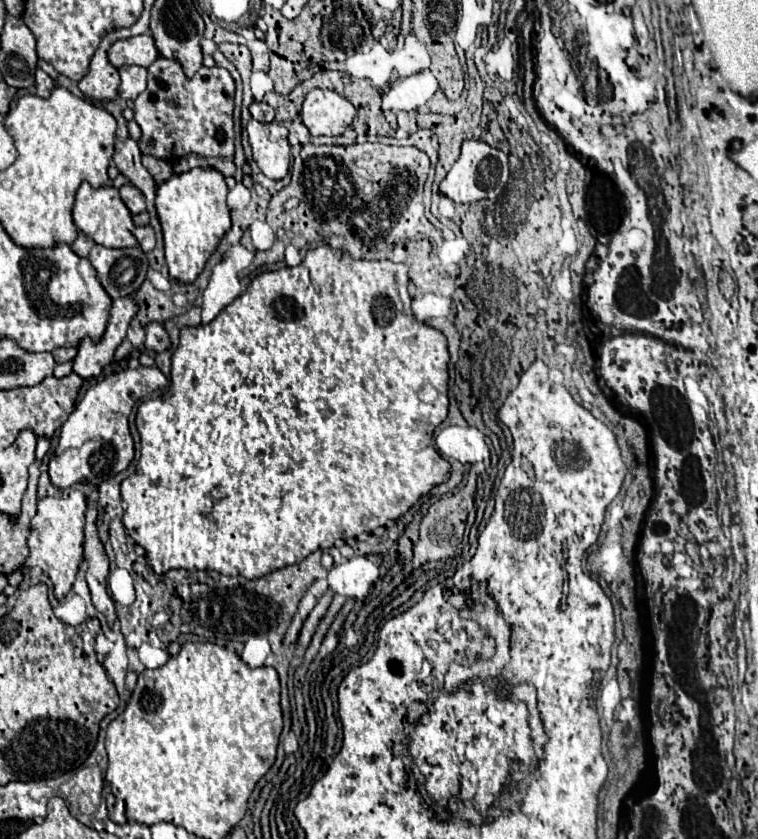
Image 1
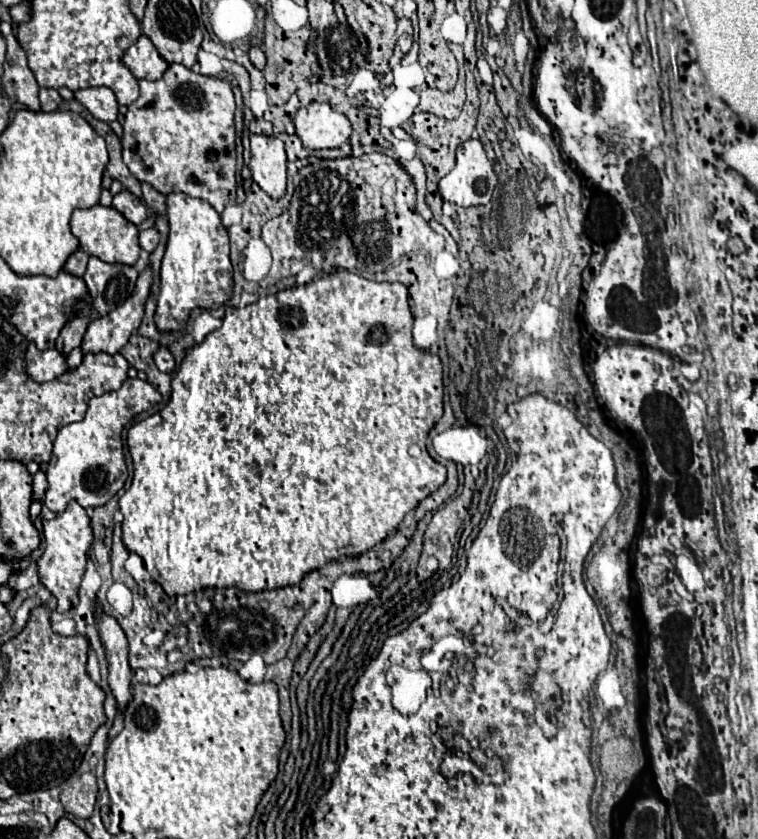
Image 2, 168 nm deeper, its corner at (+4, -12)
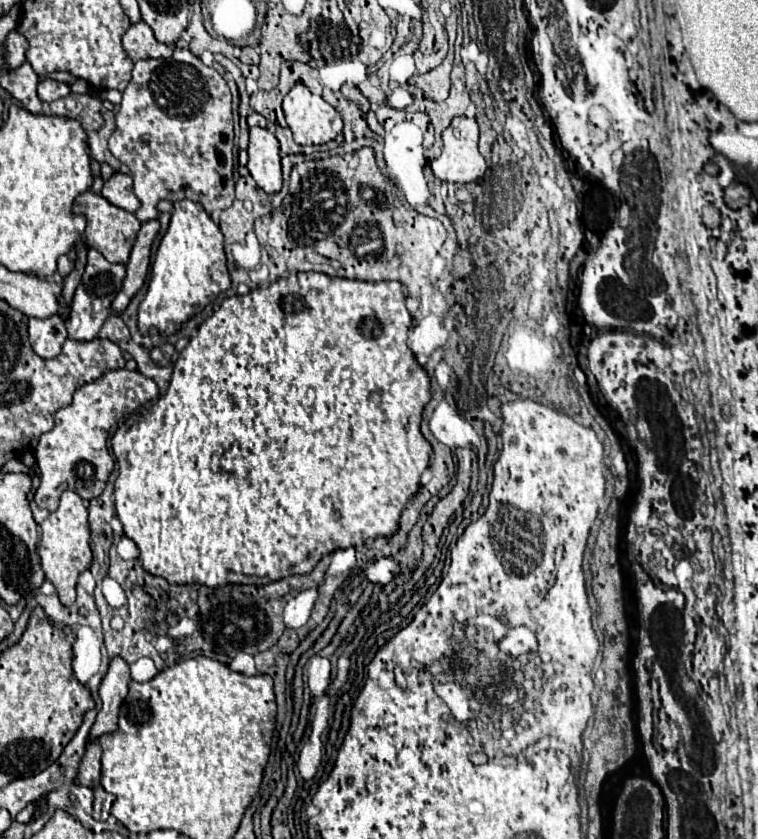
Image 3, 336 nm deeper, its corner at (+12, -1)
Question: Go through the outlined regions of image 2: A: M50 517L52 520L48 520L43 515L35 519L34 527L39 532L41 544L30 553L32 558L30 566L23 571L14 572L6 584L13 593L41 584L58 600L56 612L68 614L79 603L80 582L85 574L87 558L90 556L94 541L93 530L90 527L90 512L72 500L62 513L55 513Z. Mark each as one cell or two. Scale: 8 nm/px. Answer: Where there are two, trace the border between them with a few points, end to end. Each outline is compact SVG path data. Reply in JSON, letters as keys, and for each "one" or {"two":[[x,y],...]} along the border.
{"A":{"two":[[44,517],[42,534],[45,546],[36,561],[40,583]]}}

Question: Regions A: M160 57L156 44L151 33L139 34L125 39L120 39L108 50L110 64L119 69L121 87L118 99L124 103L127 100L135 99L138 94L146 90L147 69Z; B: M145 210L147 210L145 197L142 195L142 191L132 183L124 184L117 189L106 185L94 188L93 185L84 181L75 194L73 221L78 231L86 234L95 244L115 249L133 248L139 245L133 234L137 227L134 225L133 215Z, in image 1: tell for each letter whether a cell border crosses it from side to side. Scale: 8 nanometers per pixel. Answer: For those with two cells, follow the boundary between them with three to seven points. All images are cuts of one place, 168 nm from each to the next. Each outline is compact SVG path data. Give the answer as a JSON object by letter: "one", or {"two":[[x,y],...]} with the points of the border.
{"A":{"two":[[118,68],[124,64],[135,64],[142,65],[146,69]]},"B":{"two":[[119,189],[119,196],[132,215]]}}

